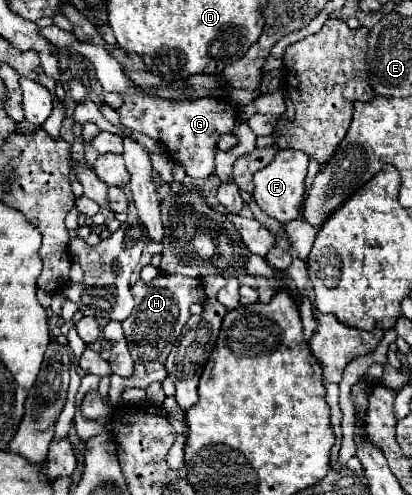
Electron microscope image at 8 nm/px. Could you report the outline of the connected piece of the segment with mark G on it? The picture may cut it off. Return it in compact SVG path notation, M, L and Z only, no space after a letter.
M49 25L41 29L41 35L57 45L57 47L73 47L75 51L79 51L83 57L91 59L91 63L97 69L97 79L101 81L103 89L107 91L117 91L123 95L125 103L119 109L121 115L121 123L129 129L135 129L139 133L145 133L149 137L153 137L155 141L163 141L163 145L167 147L169 155L173 161L181 163L187 171L189 177L193 179L205 179L215 171L215 161L213 161L213 153L215 153L215 145L221 133L227 133L233 129L235 121L237 121L237 111L235 107L227 107L227 103L213 99L213 97L203 97L203 99L159 99L159 95L143 95L143 89L137 87L123 71L123 67L101 47L97 45L87 45L87 43L79 43L73 33L59 29L57 25Z

